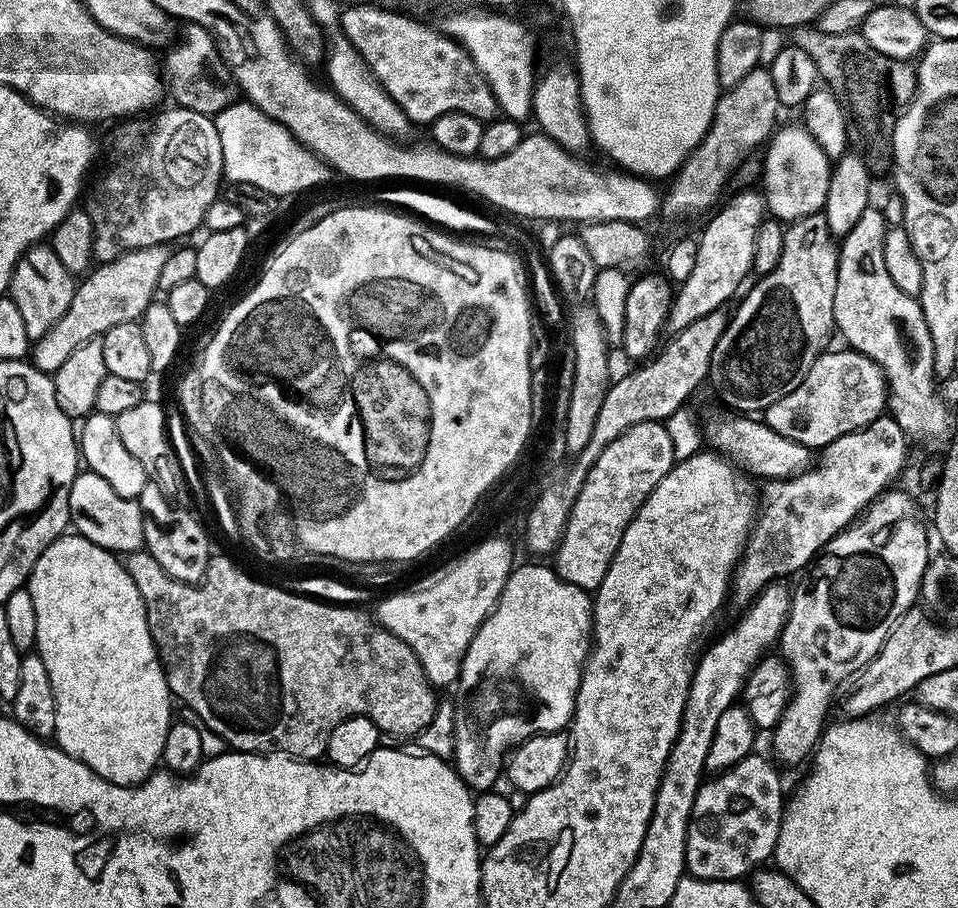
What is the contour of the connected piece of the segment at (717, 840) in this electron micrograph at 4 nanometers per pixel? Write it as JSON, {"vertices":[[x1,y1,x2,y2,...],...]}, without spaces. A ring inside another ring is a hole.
{"vertices":[[759,754,703,781,688,823,685,869,698,880,743,879,775,853,783,809,780,776]]}

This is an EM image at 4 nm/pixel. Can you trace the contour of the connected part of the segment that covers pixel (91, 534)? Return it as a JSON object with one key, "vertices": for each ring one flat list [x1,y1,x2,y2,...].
{"vertices":[[81,470,70,486,70,524,79,535,102,546,108,552,127,554,144,548,145,515,139,499,127,500,122,494,114,494,114,486,97,472]]}

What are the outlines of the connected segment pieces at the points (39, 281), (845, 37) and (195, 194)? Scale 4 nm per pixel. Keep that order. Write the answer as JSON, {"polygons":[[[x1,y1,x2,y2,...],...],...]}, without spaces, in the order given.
{"polygons":[[[47,243,32,245,14,266,7,295,22,314,29,341,40,340,66,314,76,293,77,277,62,264,58,254]],[[819,26,791,29,791,43,814,58,816,75,831,88,848,117,848,139,851,147,863,156,869,173,887,173,892,158,892,135,896,120,912,101,916,92,916,70,909,61,895,60,878,54,859,31,826,34]],[[171,107,157,114,152,129,145,136,128,140,124,148,117,150,112,165,101,174,92,192,92,205,87,205,86,211,94,222,94,256,97,261,115,260,126,252,149,248,153,243,176,242,172,240,205,223,210,206,221,195,220,180,223,181,225,175,222,142,218,139,215,119,198,114,198,110]]]}

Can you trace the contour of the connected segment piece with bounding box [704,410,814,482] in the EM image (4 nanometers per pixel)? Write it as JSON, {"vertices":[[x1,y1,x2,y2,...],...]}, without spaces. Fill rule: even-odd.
{"vertices":[[732,410,725,413,725,416,712,416,705,422,704,436,708,439,707,447,723,454,735,467,753,477,769,476,772,482,801,476,803,472,813,467,813,453,804,444,778,434,767,424,751,415,737,414]]}

